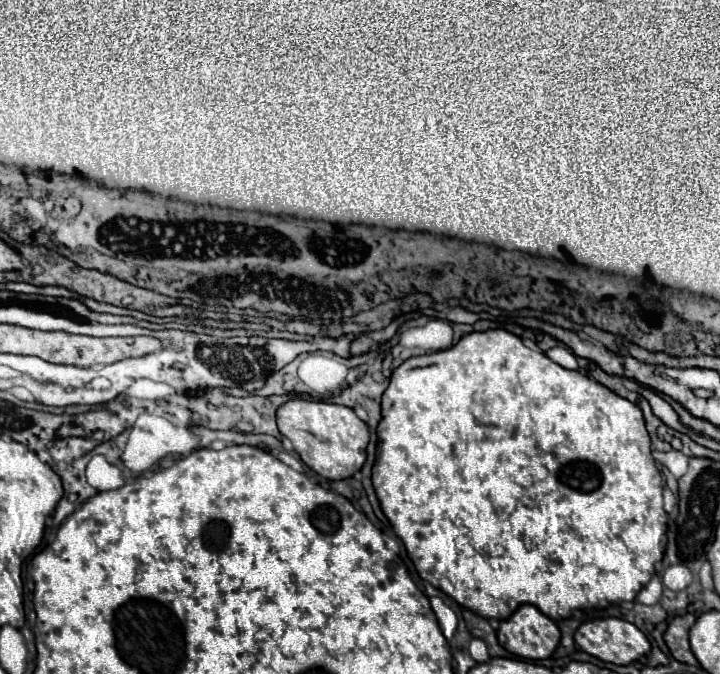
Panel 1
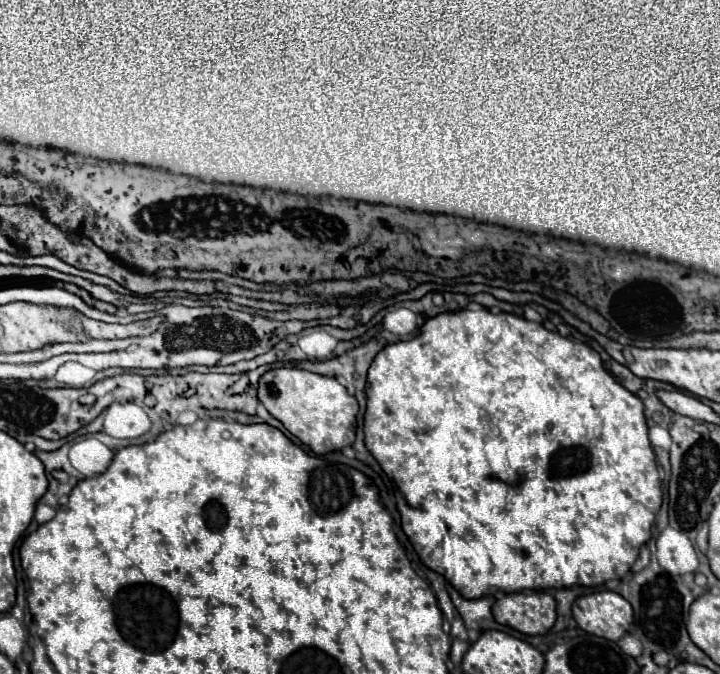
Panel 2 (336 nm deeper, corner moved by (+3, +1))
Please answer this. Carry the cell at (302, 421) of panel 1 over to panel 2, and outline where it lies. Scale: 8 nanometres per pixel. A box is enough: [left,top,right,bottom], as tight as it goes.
[259,368,359,454]

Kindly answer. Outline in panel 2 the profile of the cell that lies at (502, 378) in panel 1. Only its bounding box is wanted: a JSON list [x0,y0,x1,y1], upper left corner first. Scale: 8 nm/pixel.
[363,306,661,598]

